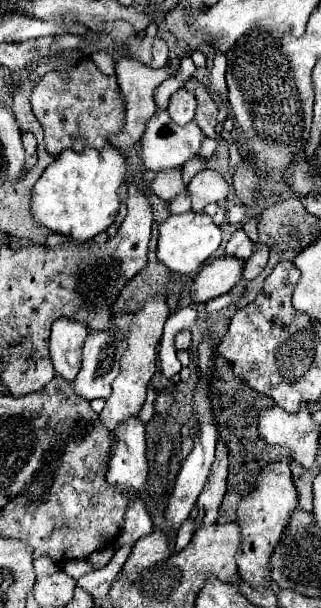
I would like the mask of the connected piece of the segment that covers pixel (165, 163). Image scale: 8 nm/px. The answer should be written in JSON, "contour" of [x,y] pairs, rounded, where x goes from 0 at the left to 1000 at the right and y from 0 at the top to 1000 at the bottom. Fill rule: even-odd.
{"contour":[[[486,183],[486,189],[455,202],[455,215],[442,225],[442,245],[436,262],[455,281],[511,281],[536,275],[567,275],[586,262],[617,255],[617,245],[642,222],[629,222],[629,212],[611,206],[611,199],[592,199],[579,206],[548,206],[517,183]]]}

